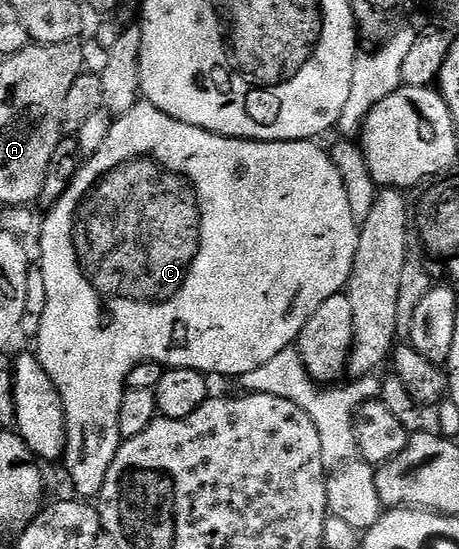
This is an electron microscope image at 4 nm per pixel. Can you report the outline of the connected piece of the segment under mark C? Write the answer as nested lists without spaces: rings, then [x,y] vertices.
[[[140,101],[132,109],[128,109],[128,113],[115,118],[112,129],[104,140],[104,145],[79,166],[76,177],[68,185],[64,197],[60,197],[60,201],[56,201],[56,205],[45,212],[46,220],[42,219],[40,223],[40,233],[42,229],[42,236],[38,239],[38,251],[42,254],[40,266],[44,275],[47,305],[44,307],[43,320],[40,321],[40,331],[36,338],[36,344],[38,344],[36,354],[40,365],[44,369],[44,373],[48,373],[52,385],[56,385],[56,389],[60,393],[60,401],[64,409],[64,421],[66,422],[64,464],[66,463],[66,471],[70,474],[70,483],[79,491],[75,491],[79,496],[96,497],[102,492],[104,477],[108,477],[108,465],[112,465],[112,457],[116,457],[118,446],[123,441],[122,434],[120,433],[120,401],[122,400],[123,393],[127,391],[126,378],[128,377],[128,373],[132,371],[136,364],[143,360],[158,362],[166,369],[172,367],[196,369],[207,377],[213,377],[213,375],[231,375],[231,377],[237,377],[244,373],[252,373],[252,369],[260,369],[260,365],[264,365],[264,361],[269,361],[272,357],[276,357],[276,353],[280,353],[280,349],[295,346],[298,342],[298,336],[301,335],[304,329],[304,325],[308,325],[312,313],[316,313],[316,309],[320,309],[320,305],[324,305],[324,301],[328,301],[328,297],[343,294],[347,290],[350,274],[352,273],[352,265],[356,261],[360,227],[355,221],[352,221],[351,206],[348,203],[348,190],[345,189],[345,183],[341,179],[340,170],[337,169],[330,159],[329,150],[325,146],[323,148],[317,147],[318,145],[314,141],[260,143],[252,139],[230,139],[226,135],[214,135],[211,131],[193,127],[184,121],[176,121],[172,117],[168,117],[168,113],[156,109],[156,105]]]

